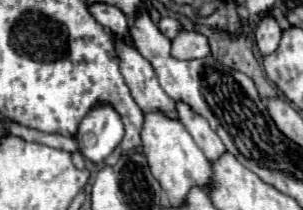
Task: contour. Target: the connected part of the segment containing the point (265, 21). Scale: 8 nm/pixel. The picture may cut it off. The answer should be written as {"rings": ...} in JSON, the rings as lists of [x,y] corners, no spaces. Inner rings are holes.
{"rings":[[[263,16],[261,18],[261,22],[255,28],[255,38],[257,38],[257,46],[259,46],[263,56],[275,52],[275,48],[281,42],[281,28],[275,22],[273,16]]]}

